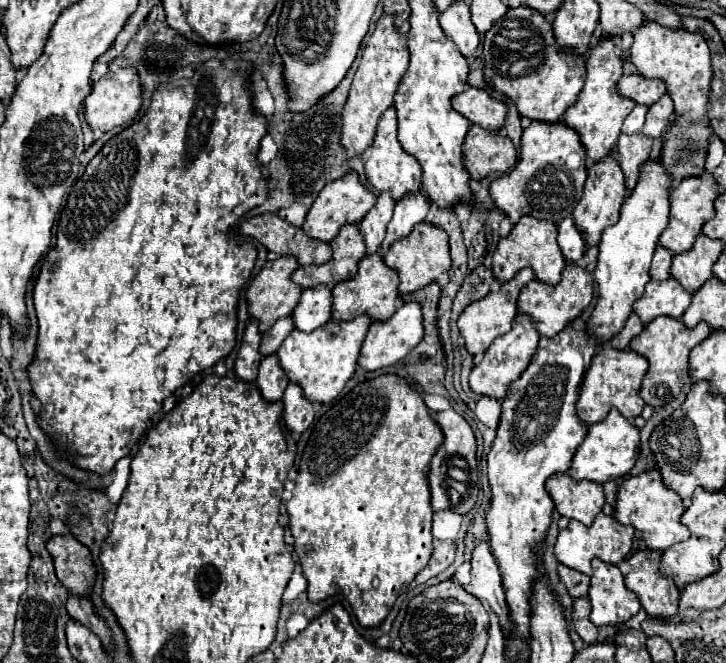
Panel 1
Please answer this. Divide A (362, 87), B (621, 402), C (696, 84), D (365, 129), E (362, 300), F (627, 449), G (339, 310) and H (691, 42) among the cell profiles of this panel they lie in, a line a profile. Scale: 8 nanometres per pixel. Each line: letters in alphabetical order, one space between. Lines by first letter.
A D
B
C H
E G
F

